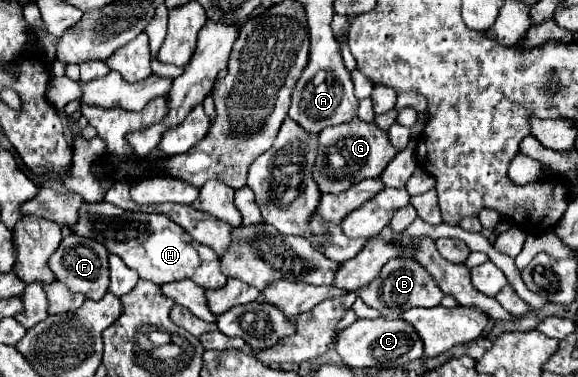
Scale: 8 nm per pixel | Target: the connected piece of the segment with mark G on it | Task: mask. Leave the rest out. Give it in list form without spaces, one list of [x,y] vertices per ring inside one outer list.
[[[361,119],[323,129],[319,133],[319,161],[315,161],[315,181],[323,193],[341,193],[363,179],[375,179],[387,167],[387,163],[399,153],[387,137],[387,131],[379,129],[375,123],[365,123]]]

